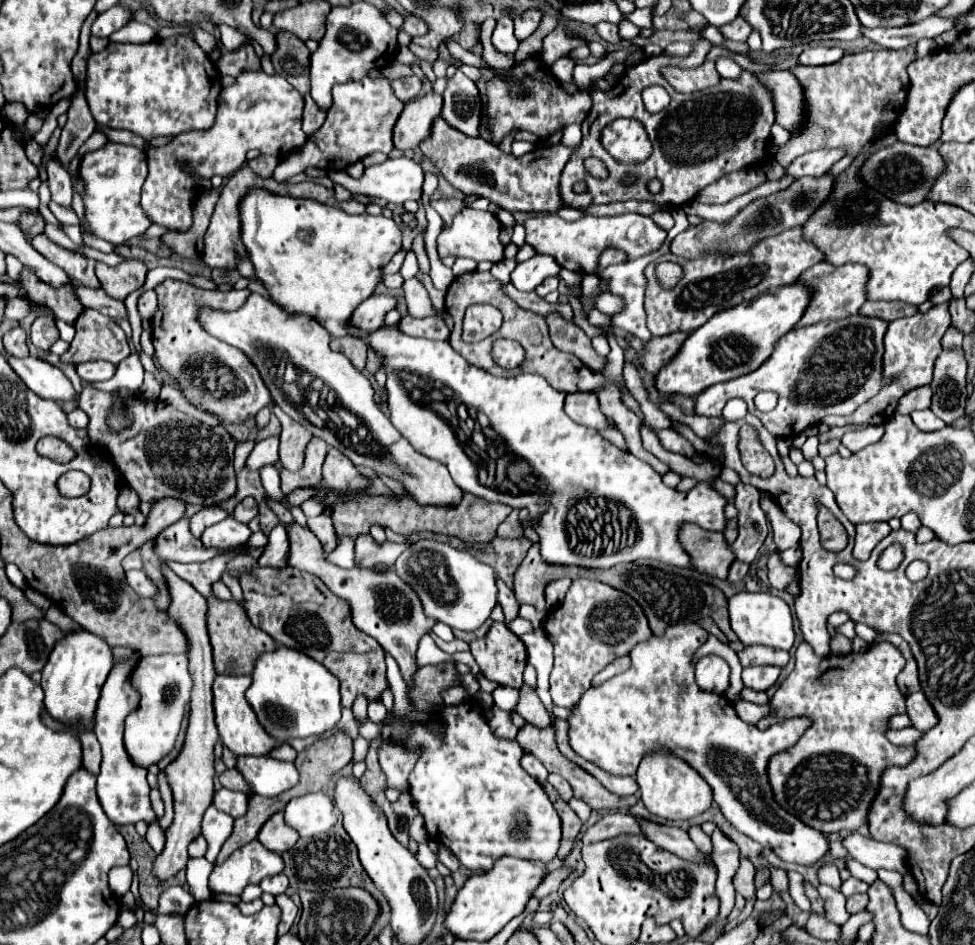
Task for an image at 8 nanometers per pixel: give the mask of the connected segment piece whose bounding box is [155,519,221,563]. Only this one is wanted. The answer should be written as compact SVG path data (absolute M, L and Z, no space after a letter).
M177 521L157 535L155 551L161 561L179 561L179 563L205 563L221 553L221 549L205 547L189 531L189 521Z

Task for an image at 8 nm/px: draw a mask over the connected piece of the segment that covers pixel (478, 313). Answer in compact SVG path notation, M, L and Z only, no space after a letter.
M475 303L465 312L462 339L473 343L493 335L501 327L501 313L493 305Z

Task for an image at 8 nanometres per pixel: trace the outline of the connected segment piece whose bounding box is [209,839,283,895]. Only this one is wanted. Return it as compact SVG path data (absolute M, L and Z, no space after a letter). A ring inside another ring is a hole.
M257 839L243 845L243 849L237 849L235 853L231 853L231 857L223 863L213 867L211 877L209 877L209 889L213 893L229 893L229 895L241 895L241 891L251 885L251 883L261 883L263 877L271 877L271 875L279 875L283 871L283 859L279 853L273 853L269 849L265 849Z

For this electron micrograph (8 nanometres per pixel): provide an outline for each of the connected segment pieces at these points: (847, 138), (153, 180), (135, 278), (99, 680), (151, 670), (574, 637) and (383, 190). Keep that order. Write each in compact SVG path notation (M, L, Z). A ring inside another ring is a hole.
M915 47L903 51L889 49L869 49L865 53L847 55L843 61L825 67L795 67L793 75L801 81L807 95L809 123L803 133L793 135L789 143L779 147L775 159L781 167L791 165L791 161L803 153L815 149L835 149L845 147L849 155L855 155L865 143L873 139L875 127L893 127L899 111L905 105L909 75L907 65L913 61Z
M247 69L247 73L239 73L235 83L225 87L219 95L219 109L213 129L203 133L179 133L179 137L175 137L169 145L149 149L149 177L141 195L143 209L157 225L165 225L171 231L189 229L193 223L189 195L197 195L195 177L233 175L239 167L243 167L249 149L257 149L275 157L285 157L287 153L299 149L307 137L301 131L301 115L301 93L283 77L279 77L279 73L267 75L263 69ZM181 161L191 163L195 173L185 173Z
M125 259L123 263L119 263L115 267L97 263L95 275L97 275L101 287L107 291L107 295L123 301L129 293L143 287L147 267L139 259Z
M87 629L69 631L61 641L55 643L47 665L43 667L41 687L45 691L47 713L61 723L83 723L93 727L93 715L97 709L97 699L101 687L113 667L113 651L107 641L99 635L93 635Z
M168 653L141 657L135 667L133 685L141 693L141 705L125 719L125 749L133 763L143 769L159 763L159 759L165 757L175 745L183 721L183 711L191 693L191 677L187 665L189 661L186 654Z
M575 579L565 603L551 611L545 621L545 633L555 647L555 667L551 671L553 705L571 709L579 697L591 687L591 679L613 659L627 655L633 645L647 641L651 629L641 607L619 589L601 581Z
M391 157L381 165L367 167L365 175L361 179L353 179L347 171L333 171L333 173L329 173L329 179L333 183L339 183L345 189L349 189L355 197L361 197L361 195L375 197L375 199L387 201L391 205L403 205L409 199L419 201L423 195L423 169L417 161L413 161L409 157Z

